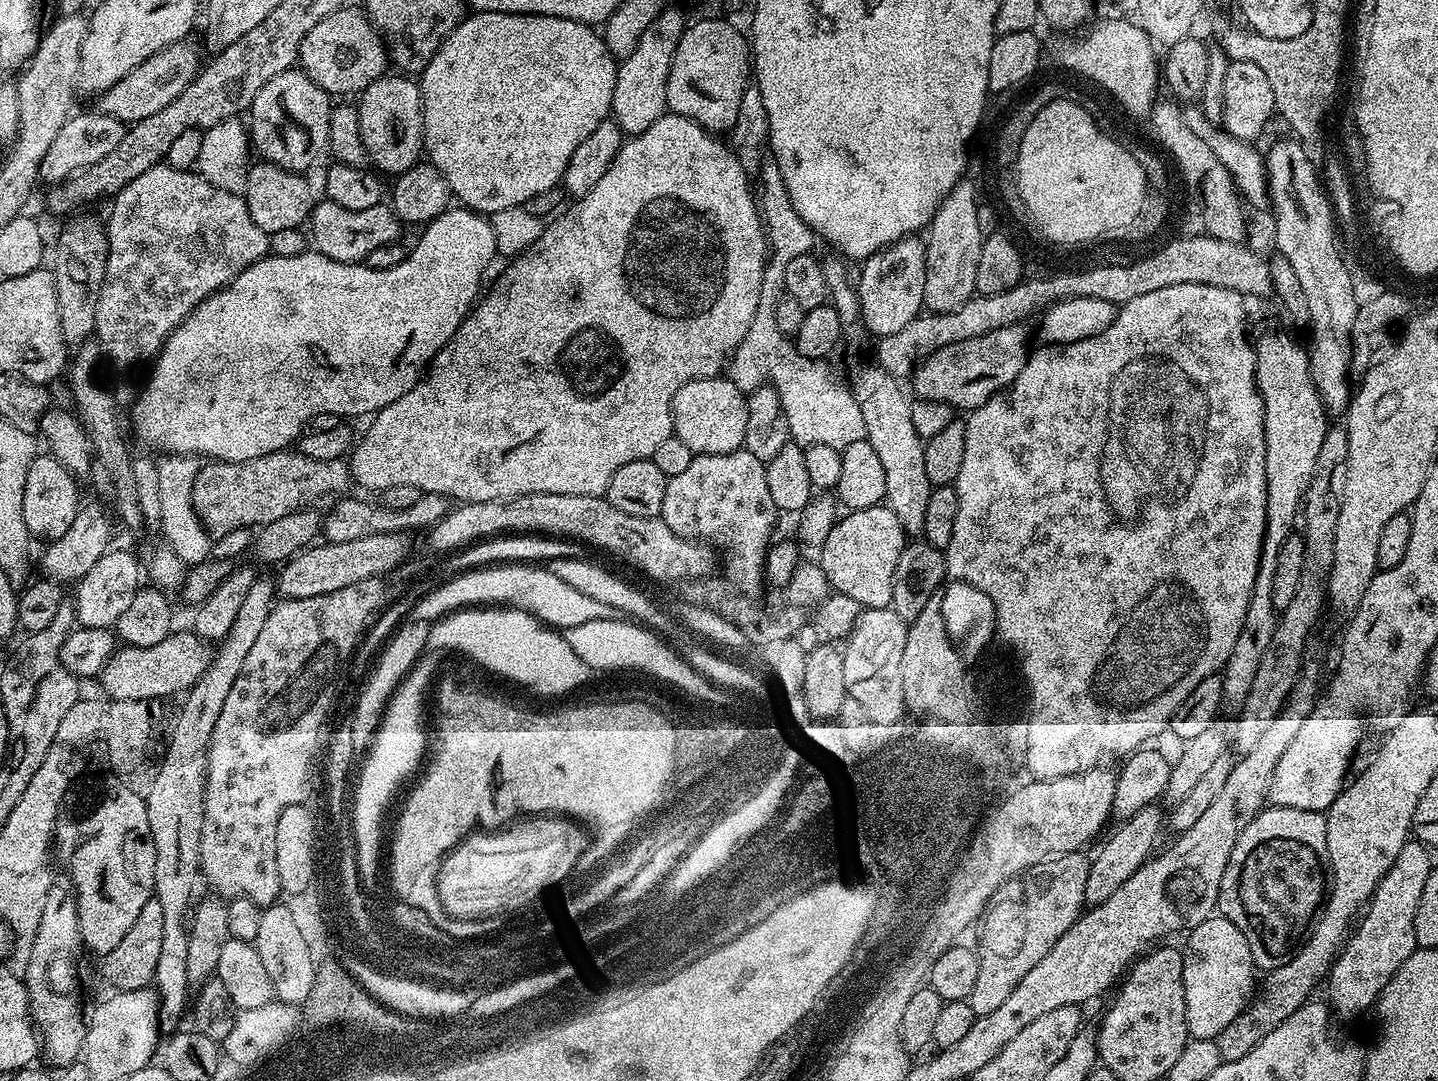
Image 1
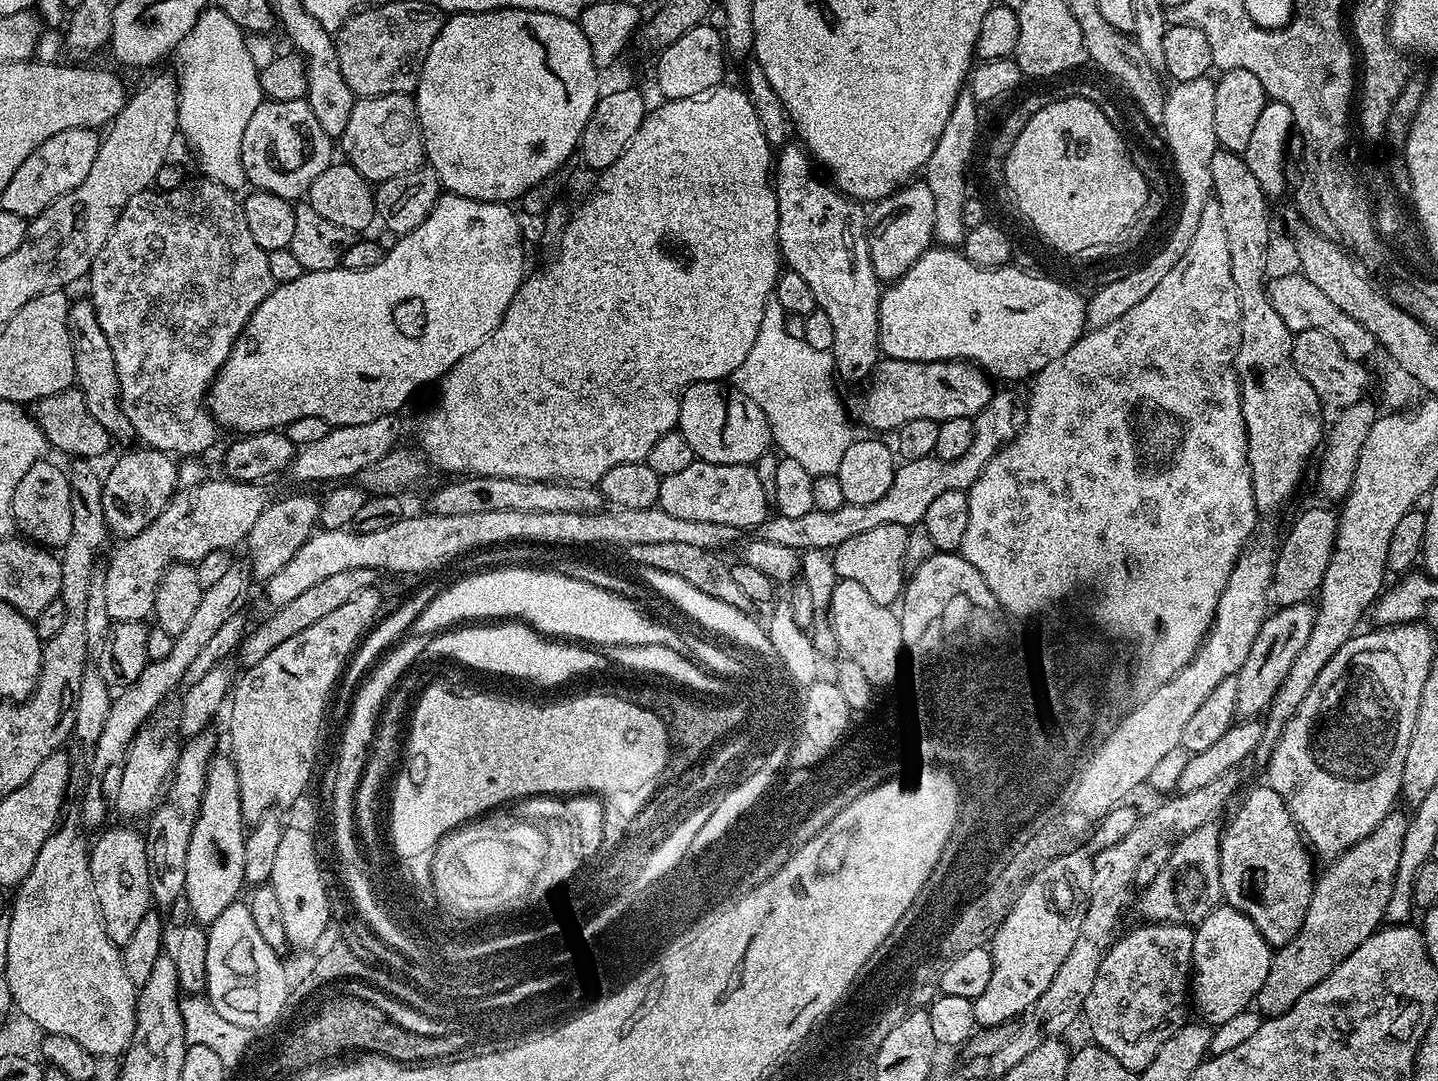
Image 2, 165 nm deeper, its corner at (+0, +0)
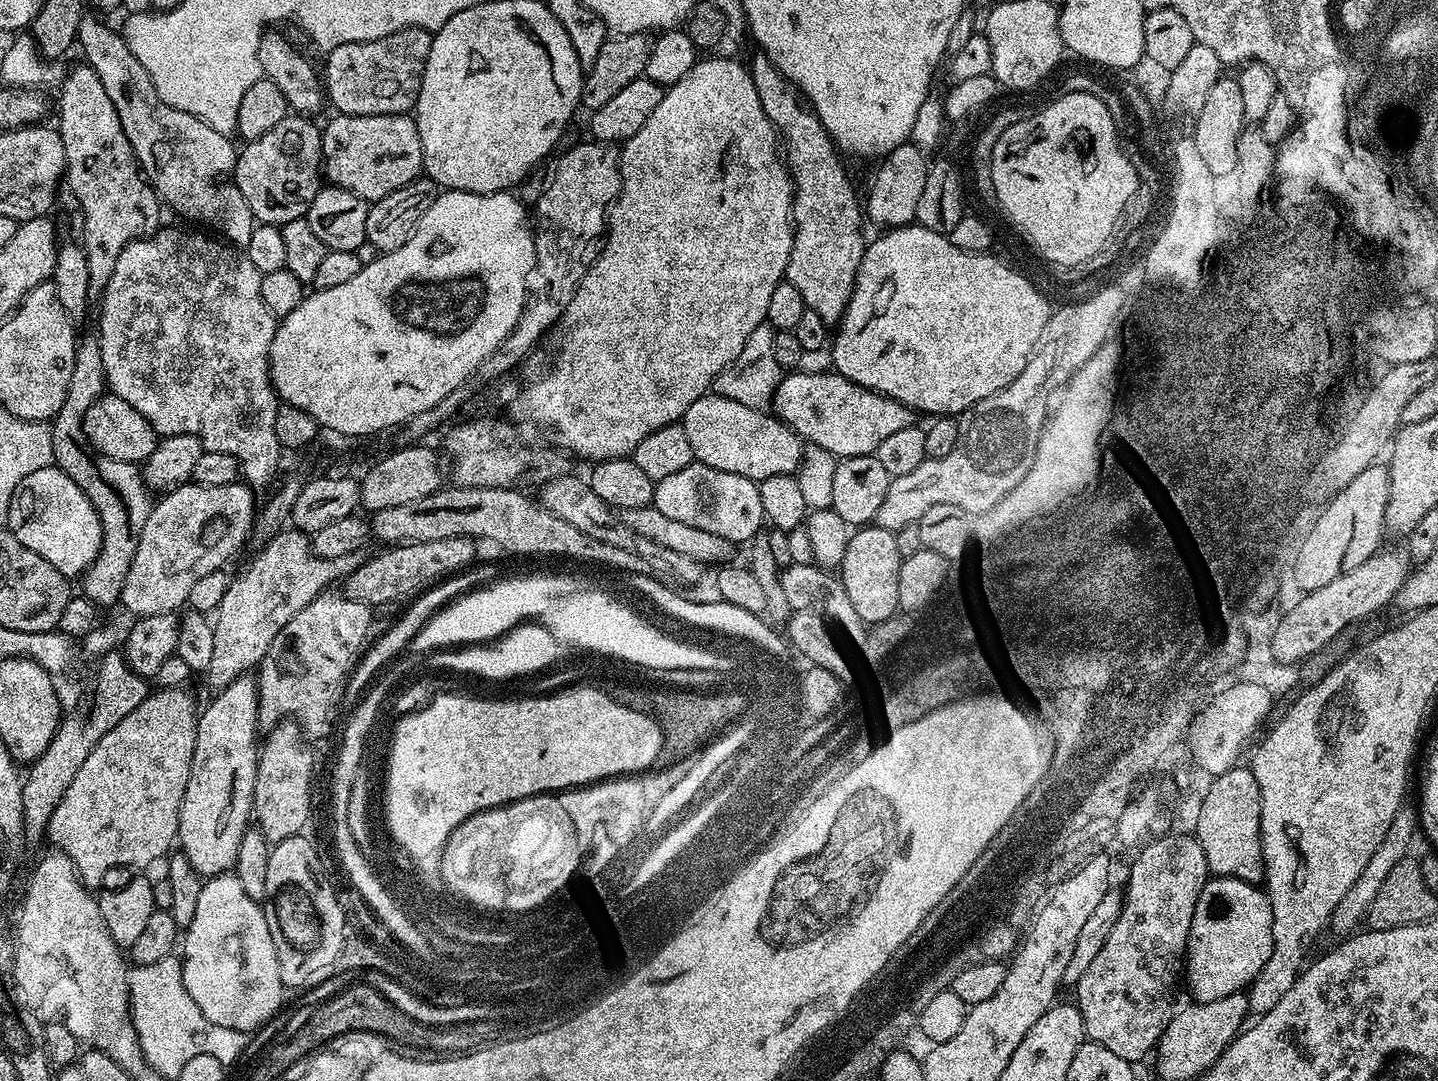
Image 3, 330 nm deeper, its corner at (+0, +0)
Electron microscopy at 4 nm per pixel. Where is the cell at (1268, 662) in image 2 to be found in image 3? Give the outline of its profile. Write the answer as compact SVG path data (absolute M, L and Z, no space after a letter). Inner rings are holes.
M1381 550L1362 566L1345 570L1334 582L1303 593L1292 609L1285 611L1272 640L1271 659L1280 666L1296 666L1322 650L1340 632L1348 632L1355 620L1364 620L1396 597L1410 575L1410 561L1403 551Z

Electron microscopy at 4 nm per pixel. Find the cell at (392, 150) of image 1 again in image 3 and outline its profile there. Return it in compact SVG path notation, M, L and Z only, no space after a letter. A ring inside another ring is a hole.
M378 114L377 116L342 116L333 115L333 120L323 125L320 151L322 153L322 172L329 185L350 190L358 198L375 202L402 190L410 181L417 179L424 172L422 138L418 134L415 119L408 114Z

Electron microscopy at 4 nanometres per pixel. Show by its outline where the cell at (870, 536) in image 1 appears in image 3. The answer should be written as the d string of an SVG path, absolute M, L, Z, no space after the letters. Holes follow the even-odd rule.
M860 526L851 533L845 556L838 567L838 579L843 584L854 610L868 624L890 619L899 609L898 578L900 562L896 533L875 526Z

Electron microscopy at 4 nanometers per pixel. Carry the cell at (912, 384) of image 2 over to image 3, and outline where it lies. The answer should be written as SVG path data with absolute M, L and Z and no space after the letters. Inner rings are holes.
M835 370L804 371L789 371L776 387L770 405L776 419L797 432L801 441L817 444L837 458L870 456L887 436L914 423L914 412L908 405L858 386Z

